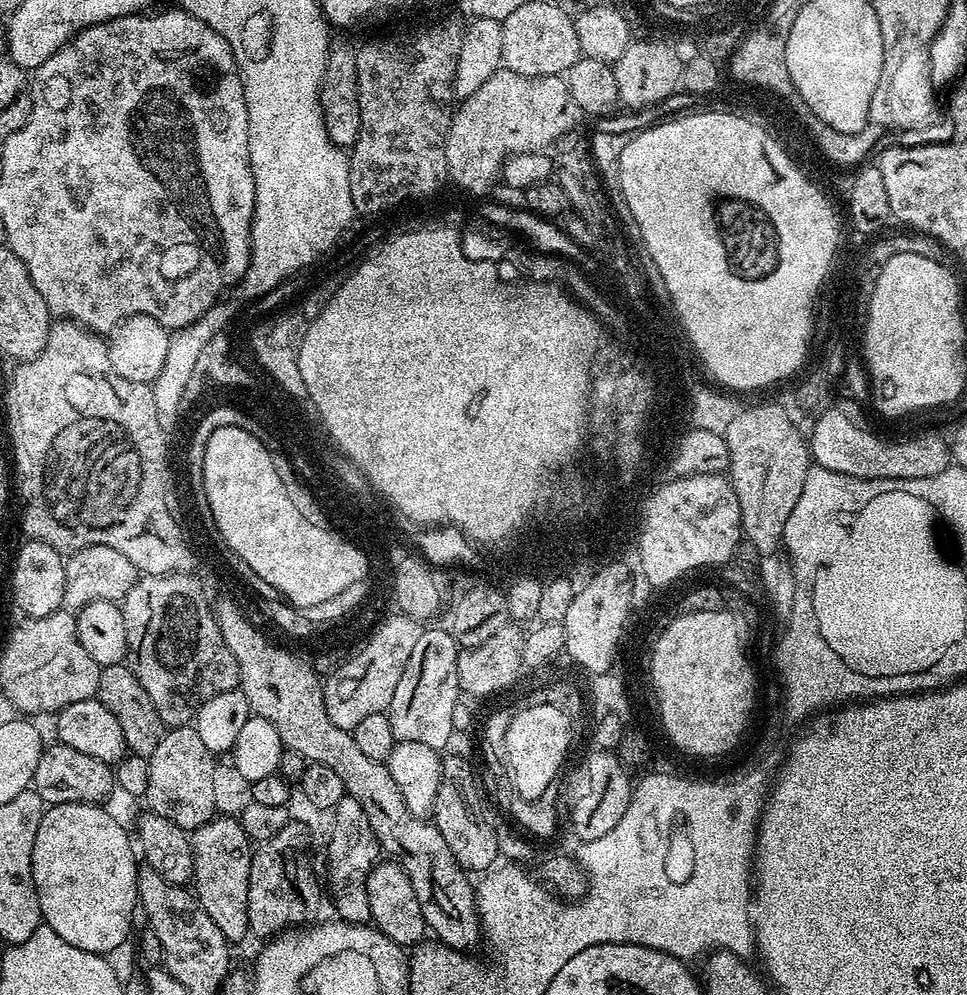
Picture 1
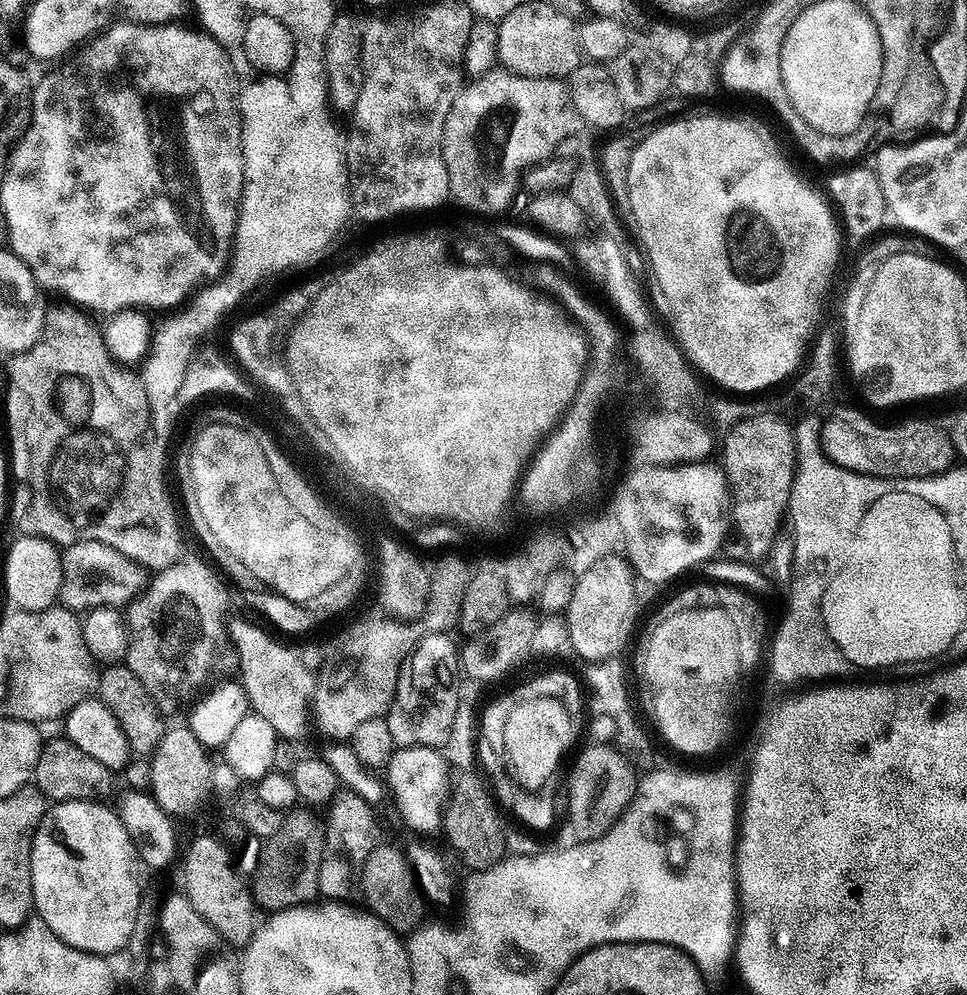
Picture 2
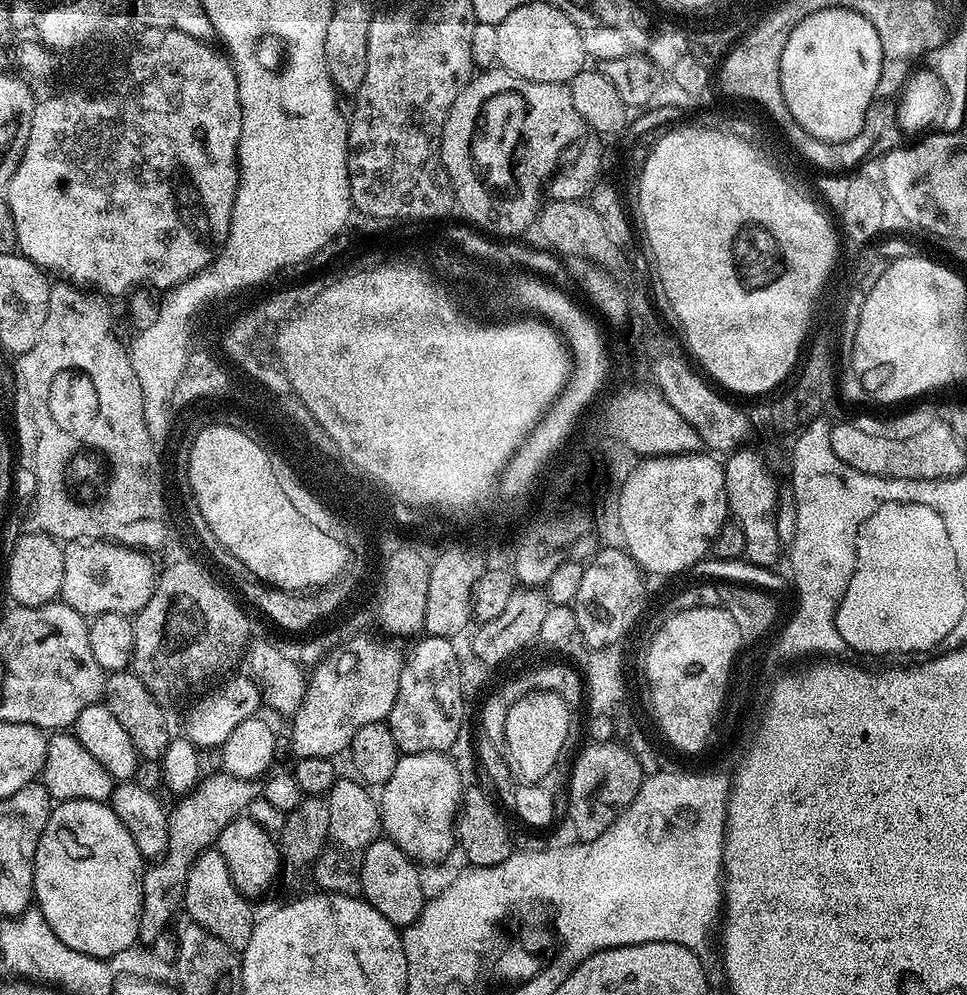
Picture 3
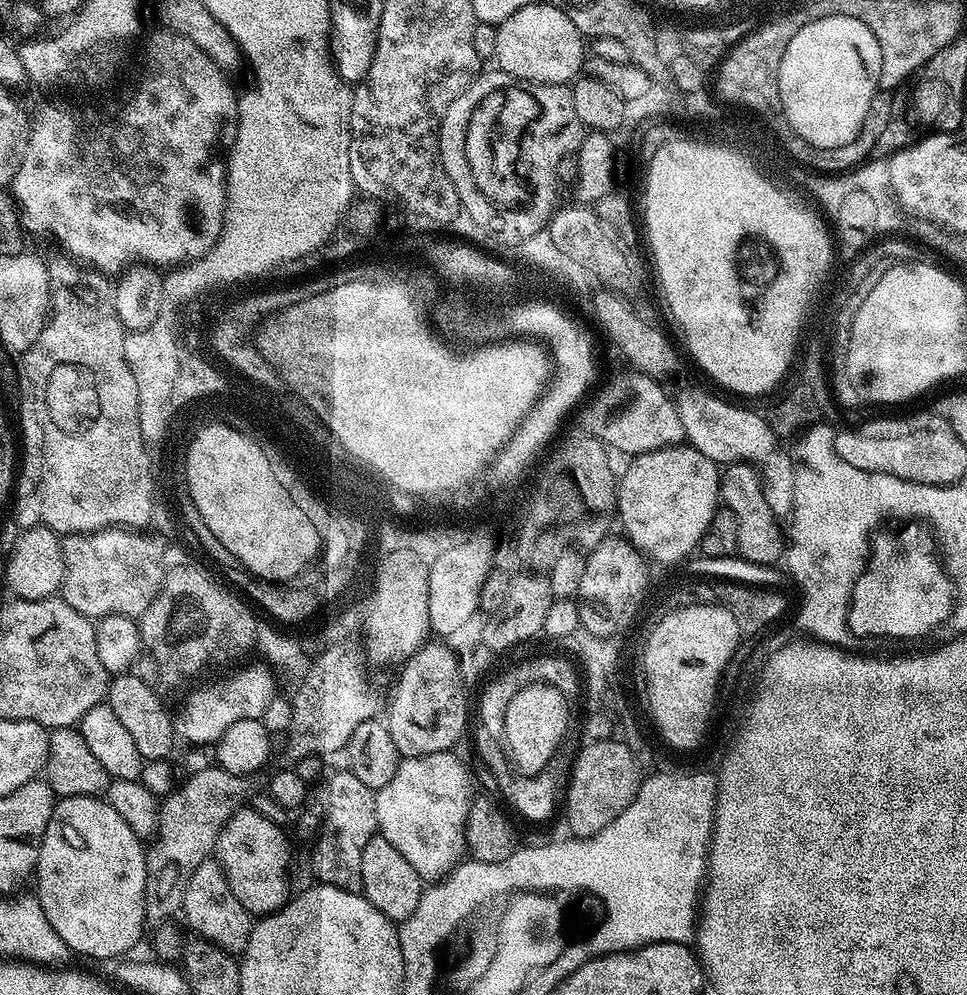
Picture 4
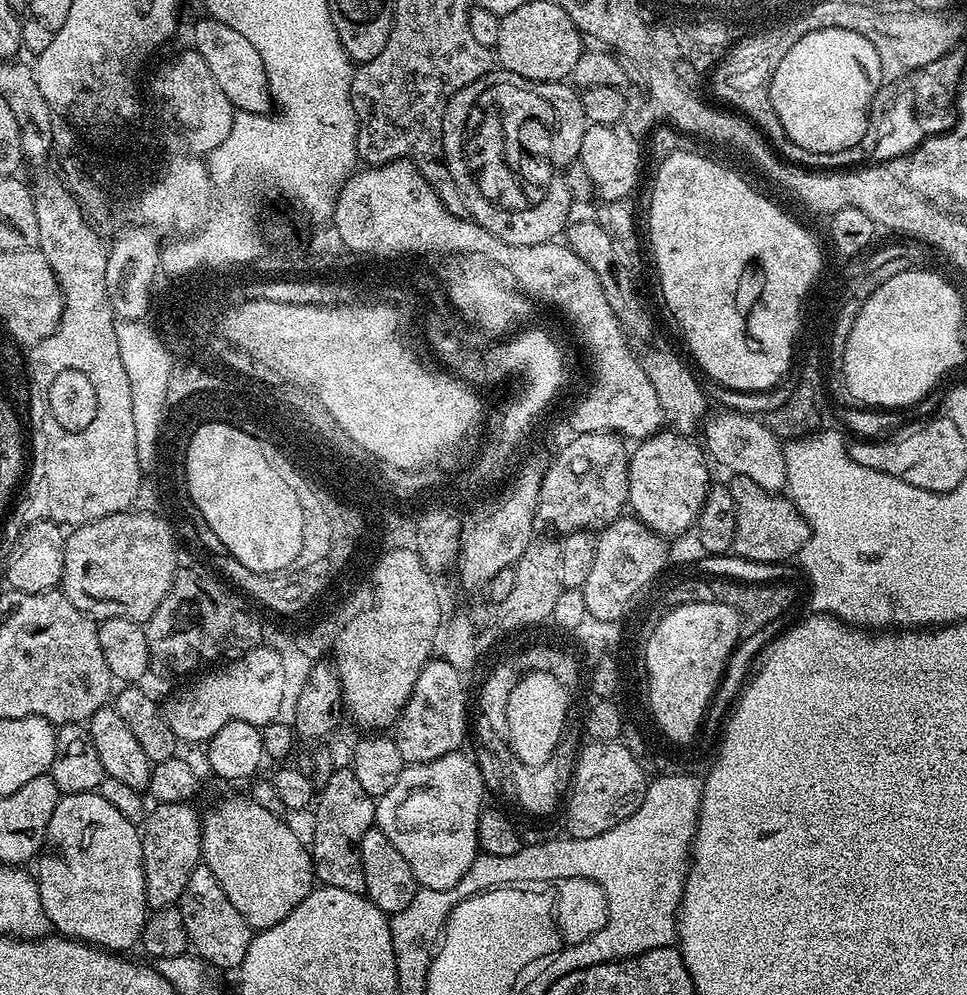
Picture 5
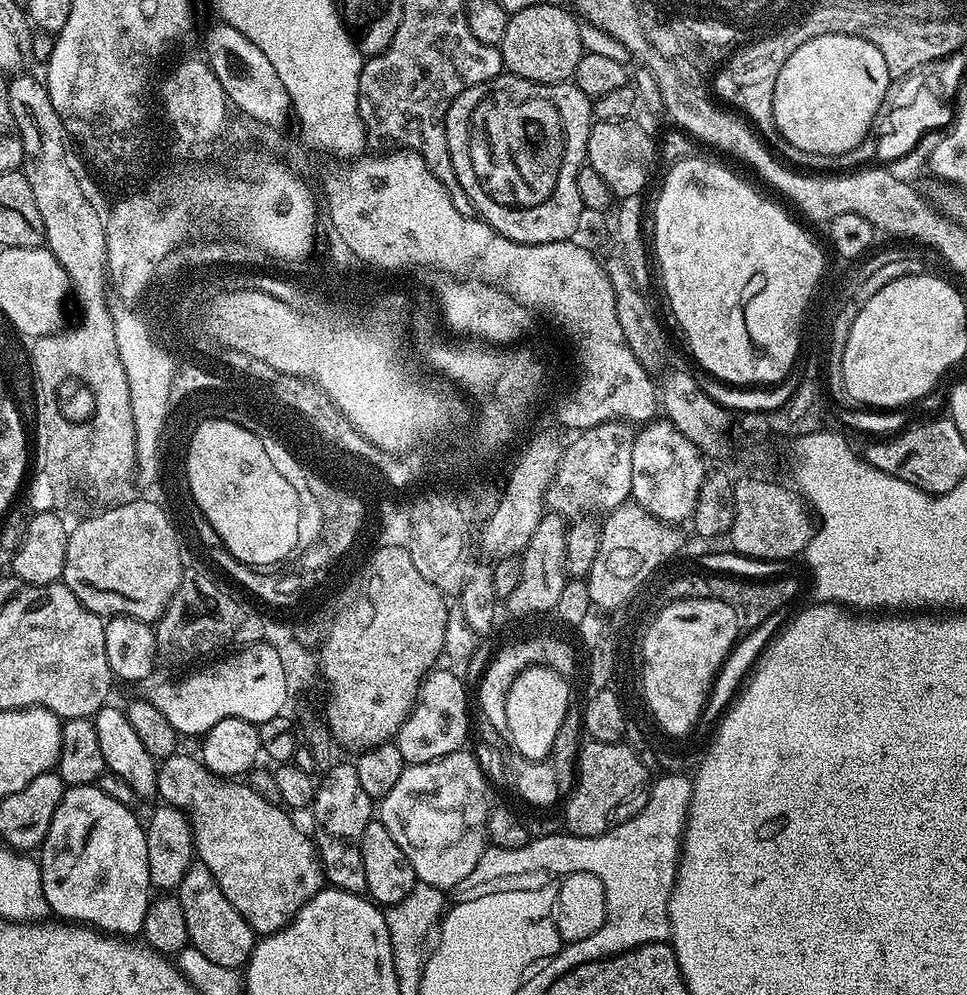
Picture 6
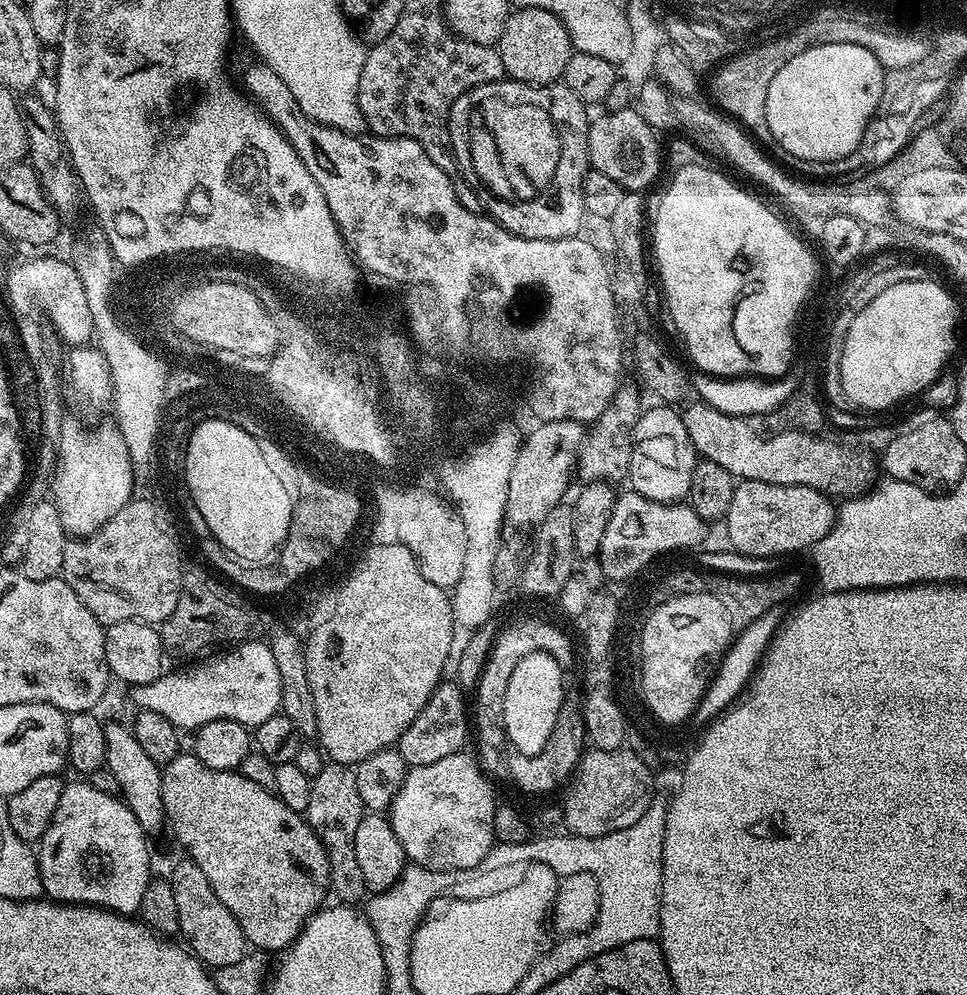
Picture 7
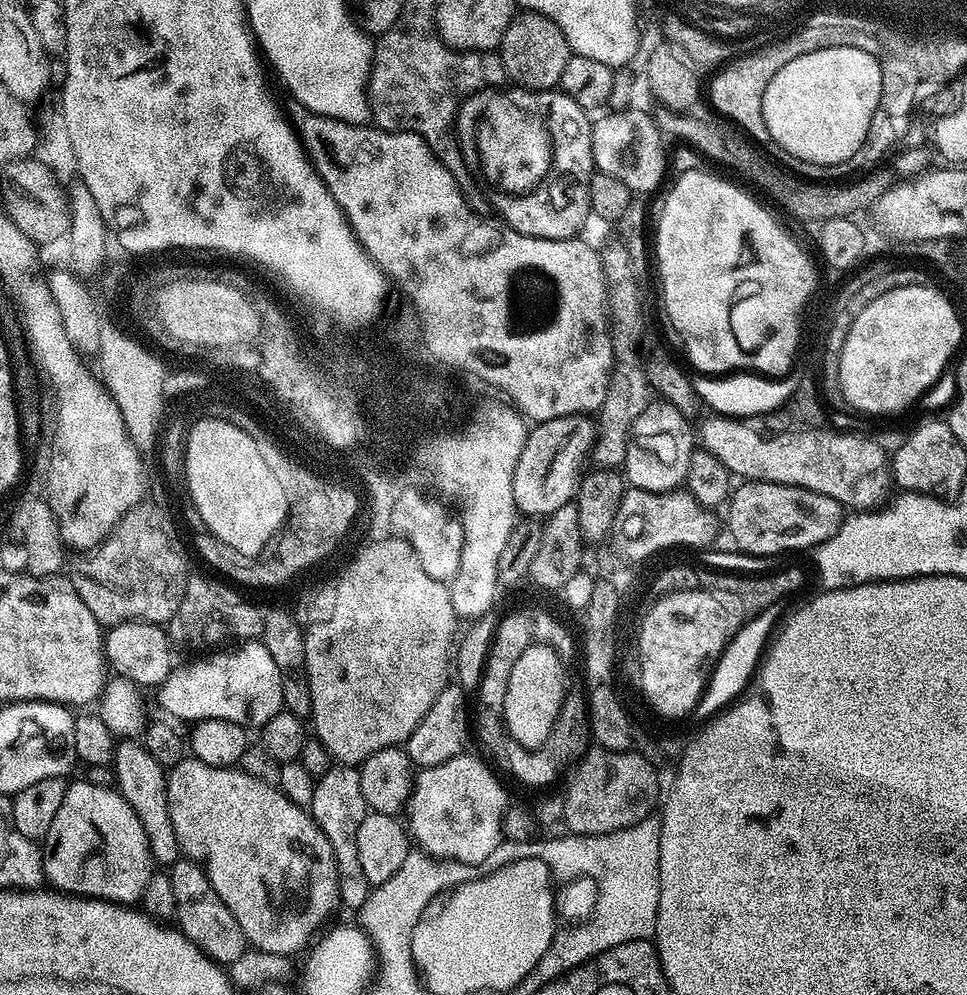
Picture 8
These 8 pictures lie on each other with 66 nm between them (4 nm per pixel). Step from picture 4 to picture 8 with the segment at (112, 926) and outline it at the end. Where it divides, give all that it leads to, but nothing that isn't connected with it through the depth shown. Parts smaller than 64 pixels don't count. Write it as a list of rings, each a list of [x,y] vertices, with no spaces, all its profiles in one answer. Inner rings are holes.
[[[80,778],[77,784],[69,783],[66,798],[62,798],[62,806],[54,823],[44,835],[42,851],[45,881],[55,891],[69,892],[71,896],[87,896],[90,900],[135,905],[146,890],[146,882],[150,882],[154,871],[150,846],[146,842],[146,830],[142,830],[138,814],[130,810],[130,802],[126,802],[126,798],[122,798],[115,787],[92,785],[85,778]]]

